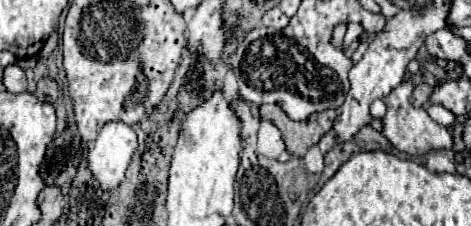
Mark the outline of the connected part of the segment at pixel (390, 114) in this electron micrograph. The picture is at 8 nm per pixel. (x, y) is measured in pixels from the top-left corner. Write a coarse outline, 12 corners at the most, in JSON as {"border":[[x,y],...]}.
{"border":[[404,79],[386,101],[382,135],[408,155],[450,149],[452,137],[410,103]]}

